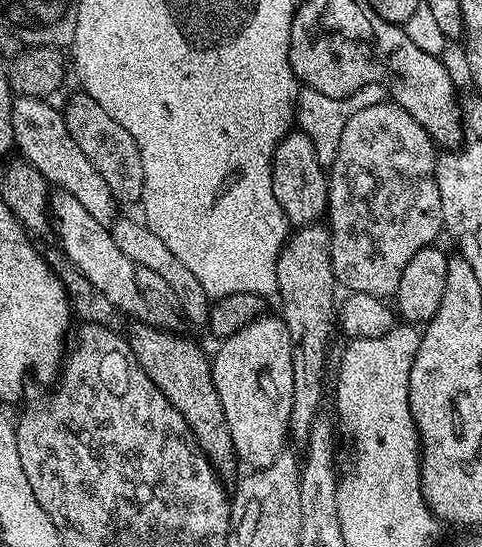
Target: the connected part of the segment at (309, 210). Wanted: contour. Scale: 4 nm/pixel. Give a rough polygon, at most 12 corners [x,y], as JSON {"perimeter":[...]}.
{"perimeter":[[305,132],[273,155],[273,192],[294,229],[329,207],[327,172]]}

